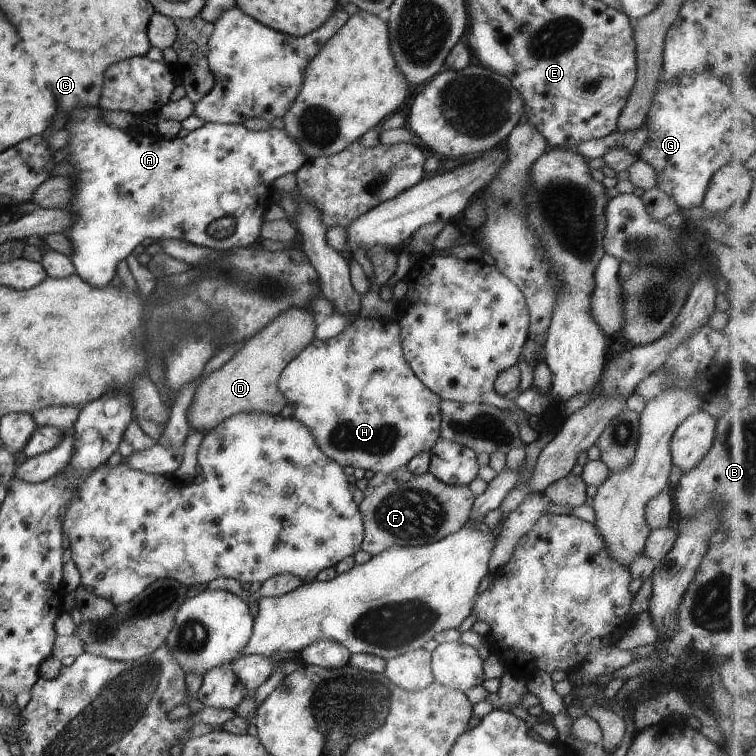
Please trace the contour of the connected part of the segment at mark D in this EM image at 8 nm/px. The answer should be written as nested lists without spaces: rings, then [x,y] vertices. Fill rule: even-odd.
[[[291,308],[287,312],[281,312],[263,330],[259,330],[249,340],[245,340],[243,346],[221,368],[217,368],[207,378],[204,378],[198,384],[192,402],[185,411],[185,421],[189,426],[189,430],[192,431],[194,428],[202,430],[203,436],[205,436],[217,424],[227,420],[233,414],[239,414],[239,412],[261,412],[261,414],[269,414],[269,416],[275,416],[275,414],[279,413],[286,404],[283,396],[277,390],[277,382],[283,368],[314,339],[314,328],[316,326],[315,322],[313,322],[312,313],[303,312],[301,308],[299,310]]]

